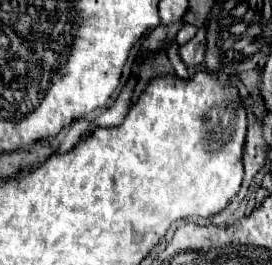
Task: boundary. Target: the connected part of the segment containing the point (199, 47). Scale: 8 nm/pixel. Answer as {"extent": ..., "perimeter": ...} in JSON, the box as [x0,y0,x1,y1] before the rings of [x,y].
{"extent":[179,28,207,66],"perimeter":[[[199,28],[197,36],[179,48],[179,54],[181,54],[181,60],[187,64],[187,66],[199,66],[203,64],[205,60],[205,40],[207,40],[207,28]]]}

